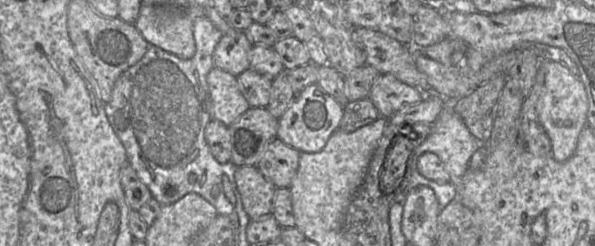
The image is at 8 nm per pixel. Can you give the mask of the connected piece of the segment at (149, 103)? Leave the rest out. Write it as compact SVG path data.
M201 16L194 22L193 35L196 52L190 59L179 58L158 46L149 45L142 59L117 79L111 99L105 104L104 110L111 127L125 148L128 163L148 187L154 200L161 205L169 205L187 194L196 193L211 203L218 215L236 213L241 228L243 224L235 204L225 197L223 187L219 189L220 184L228 182L236 199L234 174L238 166L231 162L221 164L216 161L205 139L205 128L212 120L207 75L214 68L214 50L223 33L207 17Z

